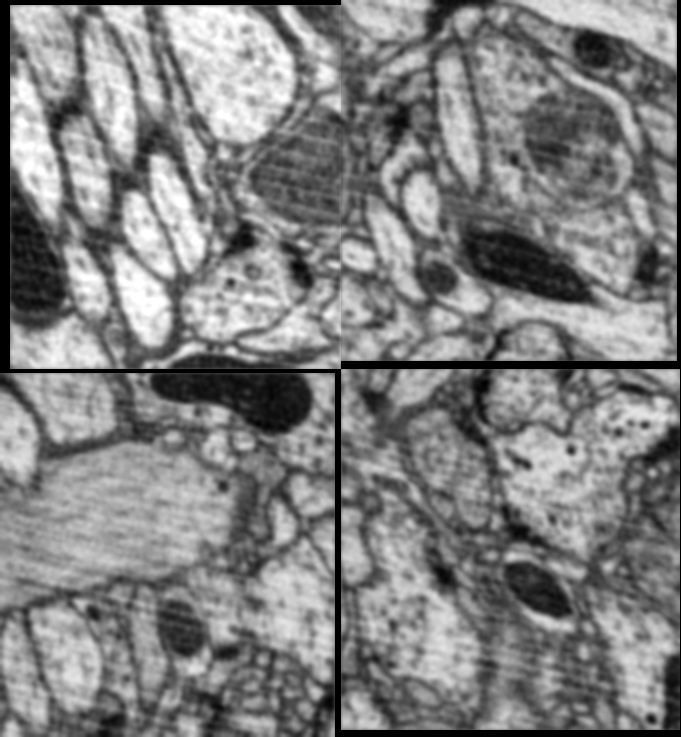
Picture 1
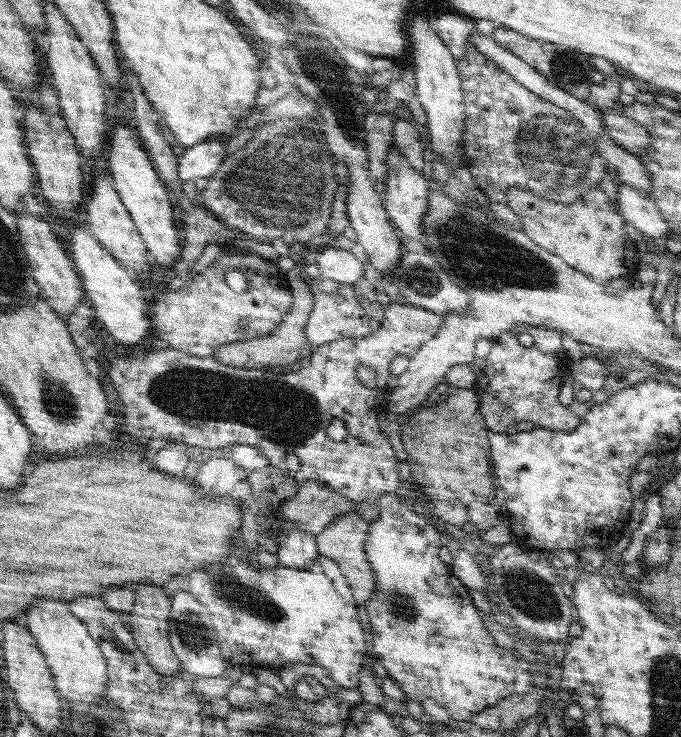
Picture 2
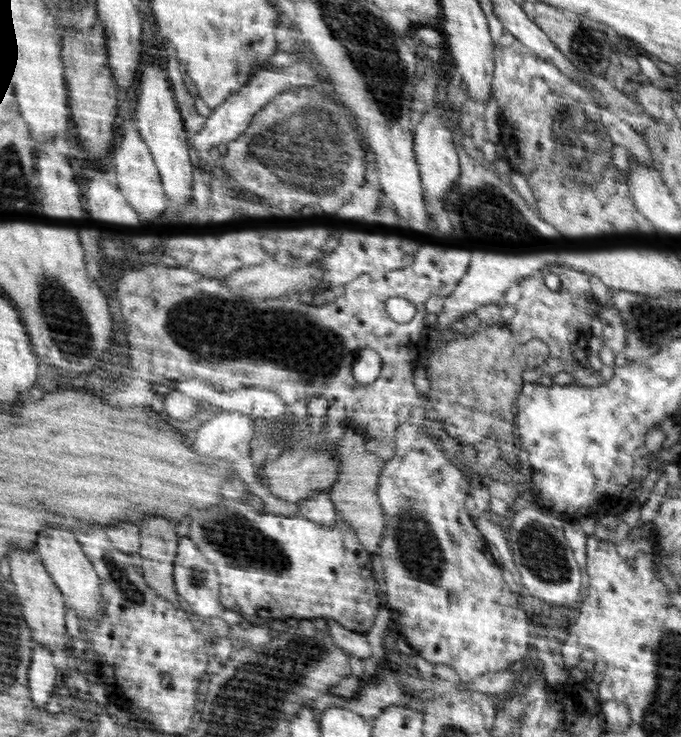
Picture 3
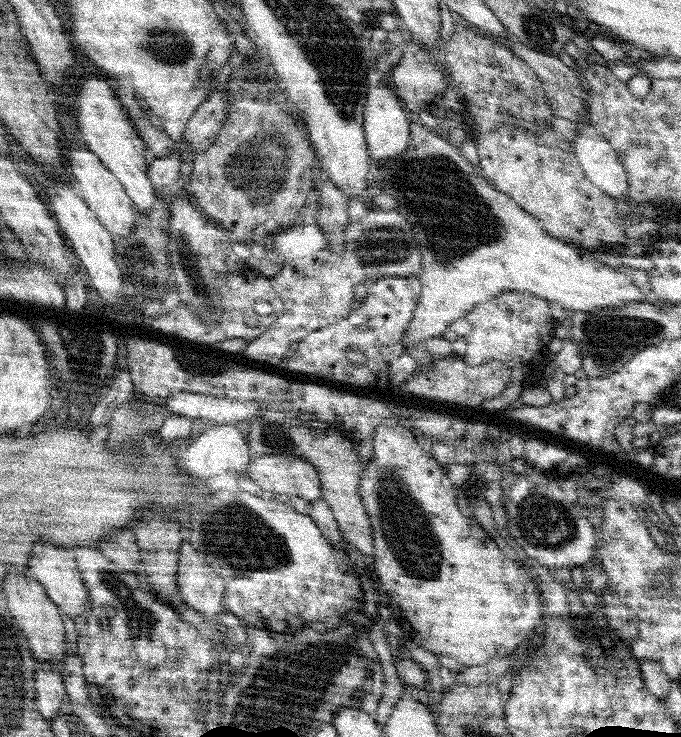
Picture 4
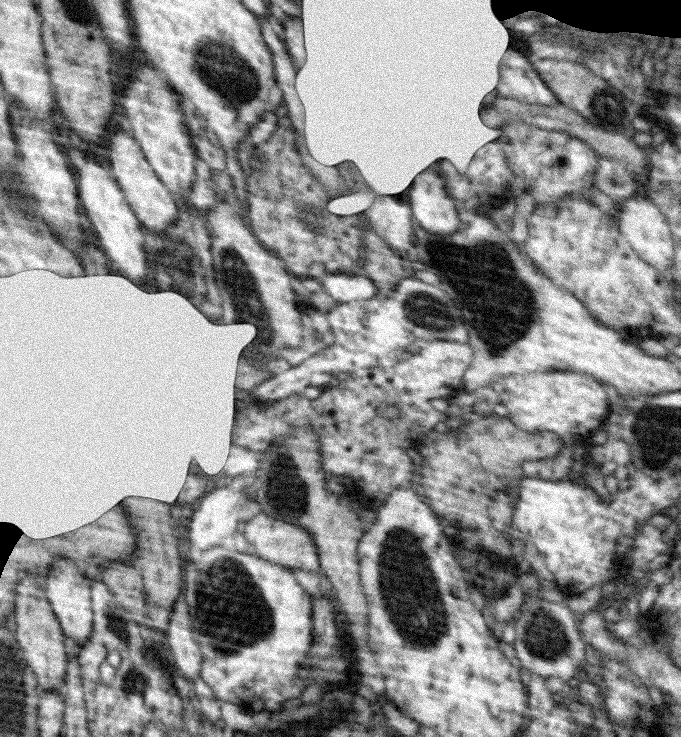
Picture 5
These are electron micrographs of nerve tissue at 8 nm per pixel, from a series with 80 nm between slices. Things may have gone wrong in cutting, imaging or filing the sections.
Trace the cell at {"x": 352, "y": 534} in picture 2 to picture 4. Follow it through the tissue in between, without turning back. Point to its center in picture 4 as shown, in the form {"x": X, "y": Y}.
{"x": 273, "y": 433}

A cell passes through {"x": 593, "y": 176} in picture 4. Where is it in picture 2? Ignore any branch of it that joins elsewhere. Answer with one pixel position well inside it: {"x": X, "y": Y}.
{"x": 635, "y": 208}

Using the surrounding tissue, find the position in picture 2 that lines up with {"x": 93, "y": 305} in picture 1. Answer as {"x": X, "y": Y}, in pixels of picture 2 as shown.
{"x": 66, "y": 308}

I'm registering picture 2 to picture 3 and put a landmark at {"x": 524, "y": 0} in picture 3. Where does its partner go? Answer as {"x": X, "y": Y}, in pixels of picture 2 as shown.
{"x": 494, "y": 28}

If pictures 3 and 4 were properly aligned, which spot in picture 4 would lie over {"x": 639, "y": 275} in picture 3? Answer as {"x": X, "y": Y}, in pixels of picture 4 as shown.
{"x": 601, "y": 299}

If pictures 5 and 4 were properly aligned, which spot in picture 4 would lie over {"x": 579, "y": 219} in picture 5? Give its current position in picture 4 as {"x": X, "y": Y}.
{"x": 521, "y": 136}

